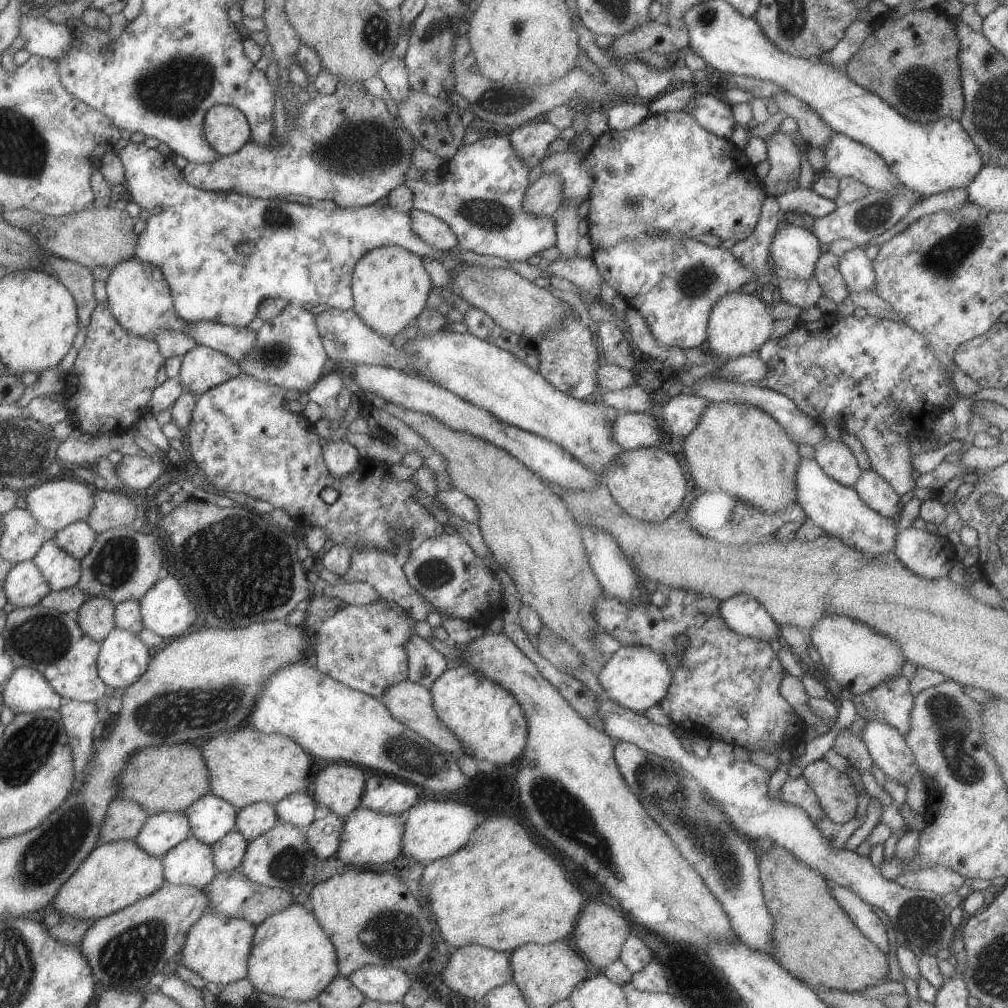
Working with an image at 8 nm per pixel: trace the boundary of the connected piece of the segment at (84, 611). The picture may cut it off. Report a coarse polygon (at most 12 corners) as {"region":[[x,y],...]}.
{"region":[[87,598],[77,624],[95,642],[115,628],[115,604]]}

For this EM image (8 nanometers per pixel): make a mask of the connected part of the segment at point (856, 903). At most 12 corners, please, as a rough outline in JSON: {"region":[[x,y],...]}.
{"region":[[833,882],[831,894],[861,934],[885,956],[885,926],[871,904]]}

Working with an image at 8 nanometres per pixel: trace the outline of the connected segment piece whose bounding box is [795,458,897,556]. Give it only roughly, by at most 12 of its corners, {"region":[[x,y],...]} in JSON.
{"region":[[801,458],[795,496],[827,536],[867,556],[893,552],[897,526]]}

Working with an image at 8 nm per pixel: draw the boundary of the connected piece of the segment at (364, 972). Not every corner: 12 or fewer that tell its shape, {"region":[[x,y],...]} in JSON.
{"region":[[363,966],[349,982],[381,1004],[403,1000],[413,982],[405,970]]}

